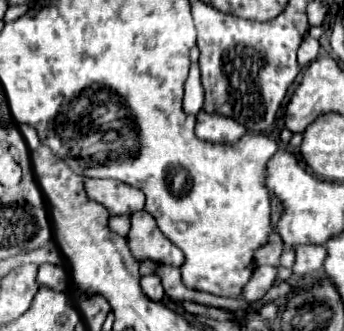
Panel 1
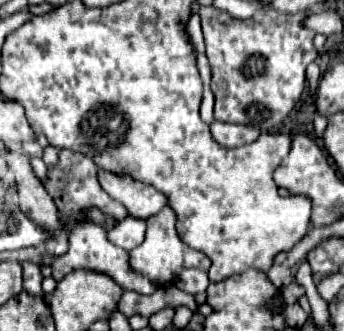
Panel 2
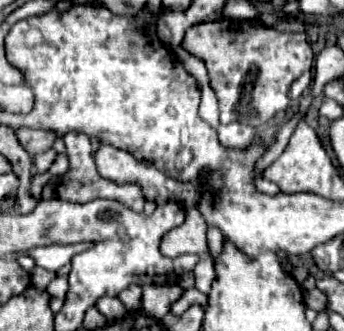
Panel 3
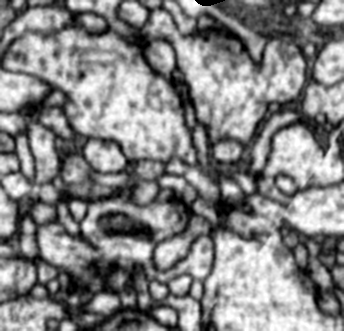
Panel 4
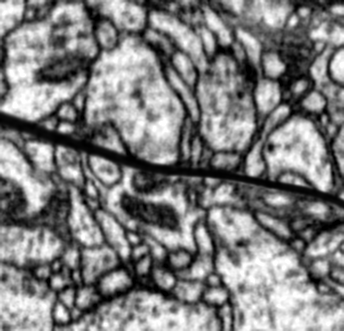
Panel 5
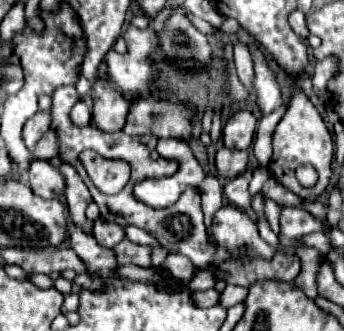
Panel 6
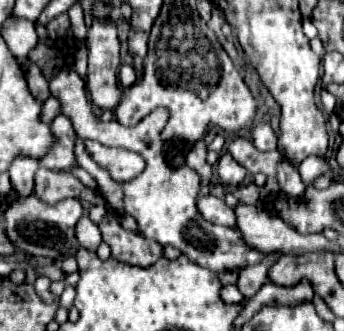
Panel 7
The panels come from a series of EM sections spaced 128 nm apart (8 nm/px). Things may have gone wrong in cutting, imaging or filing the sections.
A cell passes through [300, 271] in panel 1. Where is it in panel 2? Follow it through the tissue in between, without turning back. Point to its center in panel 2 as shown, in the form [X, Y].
[331, 255]

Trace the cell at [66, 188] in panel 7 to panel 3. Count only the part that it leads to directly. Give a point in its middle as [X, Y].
[0, 186]

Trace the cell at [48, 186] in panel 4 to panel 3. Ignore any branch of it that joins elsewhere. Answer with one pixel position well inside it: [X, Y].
[44, 161]

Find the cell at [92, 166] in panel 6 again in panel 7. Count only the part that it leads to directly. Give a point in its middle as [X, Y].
[123, 165]

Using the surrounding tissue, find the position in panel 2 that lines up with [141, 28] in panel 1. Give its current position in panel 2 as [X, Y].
[152, 30]

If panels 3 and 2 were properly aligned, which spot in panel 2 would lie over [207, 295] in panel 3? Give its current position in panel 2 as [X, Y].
[201, 295]

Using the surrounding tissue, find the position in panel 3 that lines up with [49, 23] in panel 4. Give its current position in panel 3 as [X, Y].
[57, 10]

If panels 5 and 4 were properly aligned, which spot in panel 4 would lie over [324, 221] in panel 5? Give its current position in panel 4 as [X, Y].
[325, 227]

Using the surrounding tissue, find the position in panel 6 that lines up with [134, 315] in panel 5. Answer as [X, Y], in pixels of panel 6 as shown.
[134, 321]

